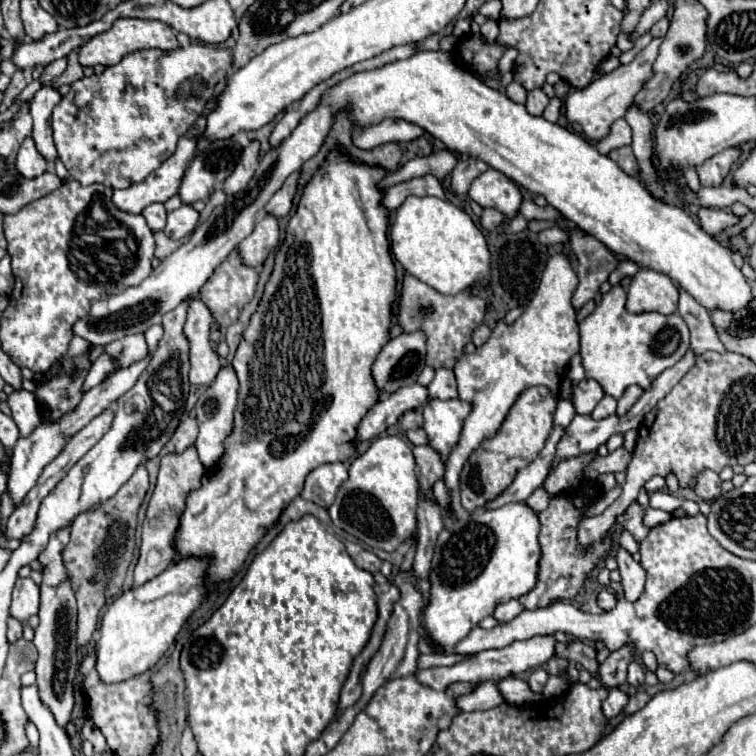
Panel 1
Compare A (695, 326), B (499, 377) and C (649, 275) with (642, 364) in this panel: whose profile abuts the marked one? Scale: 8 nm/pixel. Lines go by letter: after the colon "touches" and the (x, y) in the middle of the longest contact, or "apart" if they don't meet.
A: touches (687, 327)
B: touches (579, 338)
C: touches (644, 311)

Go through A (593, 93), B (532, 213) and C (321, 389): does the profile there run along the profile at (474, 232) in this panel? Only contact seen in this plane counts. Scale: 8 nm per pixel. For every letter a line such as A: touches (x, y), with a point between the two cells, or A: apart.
A: apart
B: apart
C: touches (388, 238)

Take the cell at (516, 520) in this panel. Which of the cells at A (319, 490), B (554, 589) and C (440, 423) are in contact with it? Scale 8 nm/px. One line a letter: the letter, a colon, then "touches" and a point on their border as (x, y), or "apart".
A: apart
B: touches (539, 560)
C: apart

